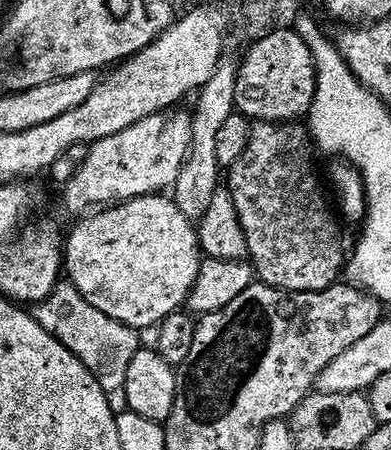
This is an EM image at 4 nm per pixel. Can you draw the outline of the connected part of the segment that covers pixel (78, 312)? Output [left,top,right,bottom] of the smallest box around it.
[54,289,142,413]

